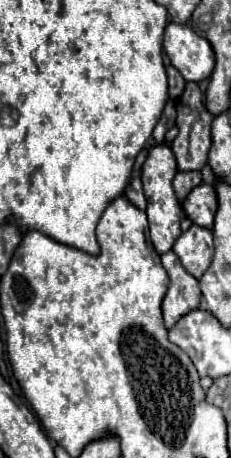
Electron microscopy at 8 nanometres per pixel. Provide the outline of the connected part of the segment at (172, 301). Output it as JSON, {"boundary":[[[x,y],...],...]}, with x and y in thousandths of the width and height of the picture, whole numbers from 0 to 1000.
{"boundary":[[[749,546],[697,555],[706,585],[732,598],[732,629],[706,651],[706,699],[714,712],[740,716],[792,686],[818,677],[844,677],[870,655],[861,616],[844,603],[827,603],[792,581],[784,568]]]}

